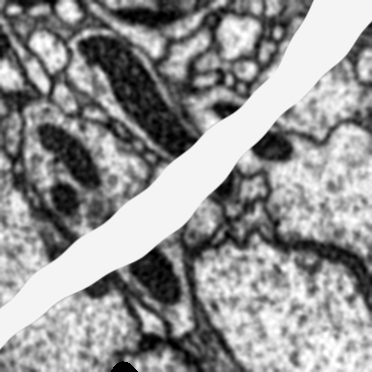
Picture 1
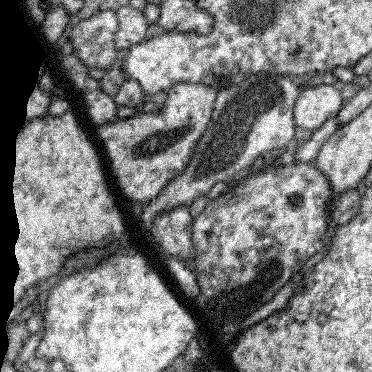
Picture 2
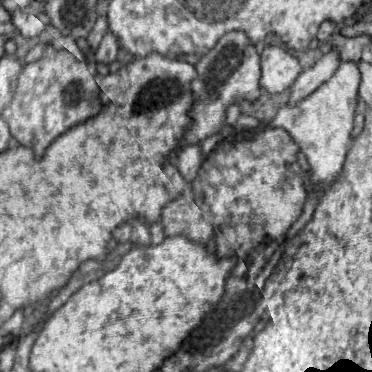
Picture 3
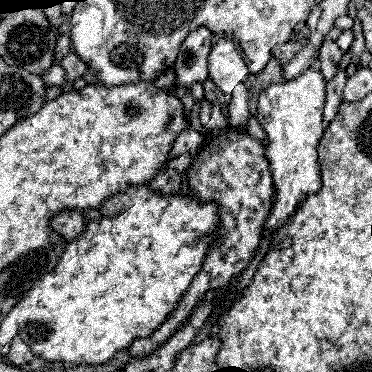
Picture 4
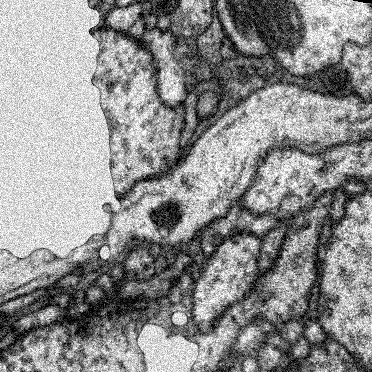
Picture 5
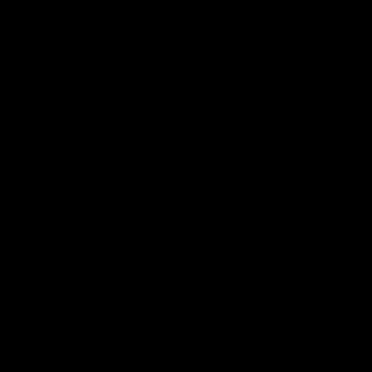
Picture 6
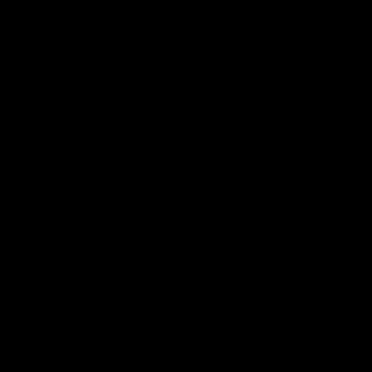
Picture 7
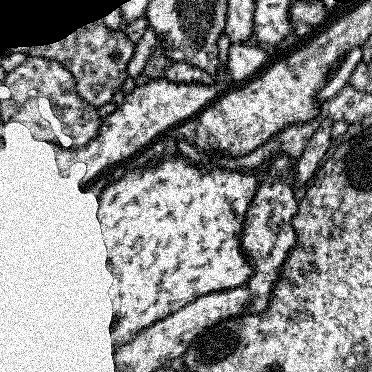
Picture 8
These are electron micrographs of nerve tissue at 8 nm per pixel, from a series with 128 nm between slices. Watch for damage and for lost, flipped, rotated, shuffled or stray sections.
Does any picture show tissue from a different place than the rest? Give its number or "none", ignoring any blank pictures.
5

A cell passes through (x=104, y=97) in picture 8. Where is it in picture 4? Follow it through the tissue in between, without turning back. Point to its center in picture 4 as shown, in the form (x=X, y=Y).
(x=24, y=39)

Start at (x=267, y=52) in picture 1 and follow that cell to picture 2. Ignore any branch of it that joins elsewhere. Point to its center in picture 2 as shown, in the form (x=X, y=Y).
(x=113, y=81)

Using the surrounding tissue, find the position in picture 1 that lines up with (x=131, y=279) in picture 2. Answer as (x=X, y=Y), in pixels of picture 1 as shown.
(x=280, y=286)

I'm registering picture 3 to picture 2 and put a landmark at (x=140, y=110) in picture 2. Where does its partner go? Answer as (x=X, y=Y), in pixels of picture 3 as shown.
(x=110, y=82)

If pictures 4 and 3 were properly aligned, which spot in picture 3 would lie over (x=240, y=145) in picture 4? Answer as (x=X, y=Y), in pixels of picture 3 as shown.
(x=258, y=151)

